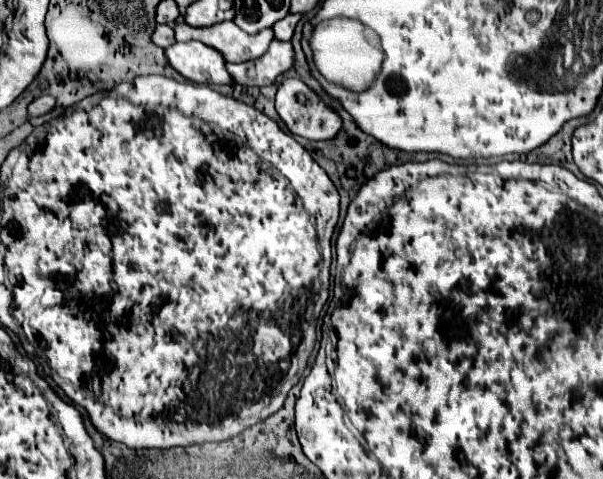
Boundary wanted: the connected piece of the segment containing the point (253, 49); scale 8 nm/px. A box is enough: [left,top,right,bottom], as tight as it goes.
[174,21,274,63]

